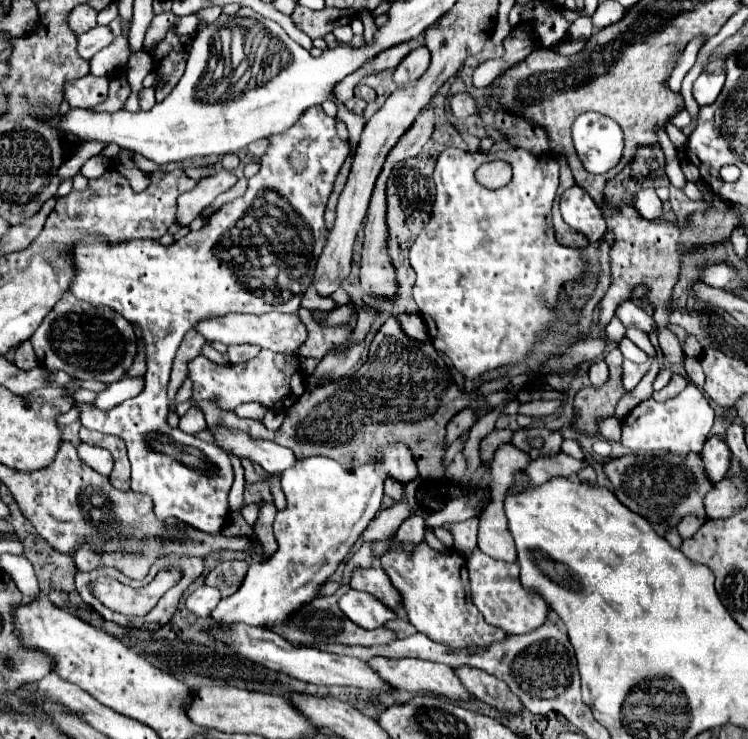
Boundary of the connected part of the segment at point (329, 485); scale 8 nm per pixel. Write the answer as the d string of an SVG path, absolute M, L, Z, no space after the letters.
M403 442L381 446L375 458L375 464L348 470L331 458L311 456L297 460L283 472L281 486L287 496L287 506L283 512L277 512L273 522L279 548L269 560L249 566L241 588L217 604L211 618L219 626L247 624L269 628L283 624L297 610L321 596L321 586L333 576L367 524L381 510L383 482L393 478L407 484L419 478L415 456Z

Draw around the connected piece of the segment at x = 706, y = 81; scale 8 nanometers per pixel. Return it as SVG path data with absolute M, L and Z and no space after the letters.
M723 58L711 62L701 76L695 80L693 84L693 98L699 106L707 106L713 104L723 88L725 82L725 74L723 74Z

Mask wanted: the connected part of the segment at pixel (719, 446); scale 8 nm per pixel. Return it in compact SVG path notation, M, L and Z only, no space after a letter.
M721 436L709 438L705 442L701 458L703 458L703 466L705 466L705 474L707 474L709 482L711 484L721 482L727 474L729 462L731 462L731 452L729 452L725 440Z

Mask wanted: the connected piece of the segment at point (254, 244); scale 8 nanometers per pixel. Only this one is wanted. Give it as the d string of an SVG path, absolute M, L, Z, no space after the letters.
M311 108L307 110L307 114L303 114L303 118L299 118L295 126L291 126L291 130L269 136L269 148L261 156L261 170L259 174L249 178L247 192L241 198L221 206L215 214L211 214L205 220L205 226L201 230L189 232L185 238L169 246L161 246L157 240L131 240L131 242L109 246L91 236L85 238L75 248L77 276L71 286L71 292L75 294L75 298L83 302L89 302L93 306L107 306L119 312L129 322L137 322L143 328L143 338L147 342L147 362L149 362L145 374L145 390L137 398L125 400L123 406L119 404L111 410L99 410L93 404L75 402L79 410L79 422L85 428L103 434L115 434L125 440L129 462L131 462L131 490L143 492L153 498L155 516L161 522L165 522L167 518L177 518L187 526L207 534L219 534L227 522L227 514L229 514L227 496L233 484L231 460L215 444L203 442L167 424L167 408L169 408L167 380L171 372L171 362L175 358L175 352L183 336L197 322L215 316L225 316L231 312L257 312L257 310L265 312L269 304L263 300L263 292L265 290L279 292L277 276L283 278L289 276L291 280L295 278L297 284L289 284L289 286L295 288L299 286L297 292L305 290L305 276L311 276L311 272L315 272L317 256L321 254L329 234L323 220L325 206L329 194L333 192L333 182L349 154L349 140L339 138L335 130L335 122L337 118L329 118L323 112L323 108Z

